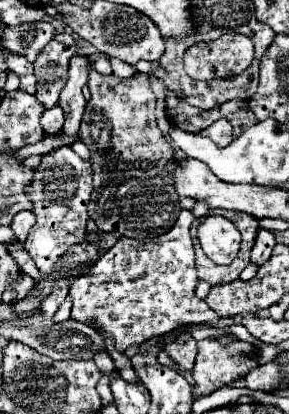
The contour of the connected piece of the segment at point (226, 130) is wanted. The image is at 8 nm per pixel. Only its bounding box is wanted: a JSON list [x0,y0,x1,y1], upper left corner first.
[201,119,233,147]

